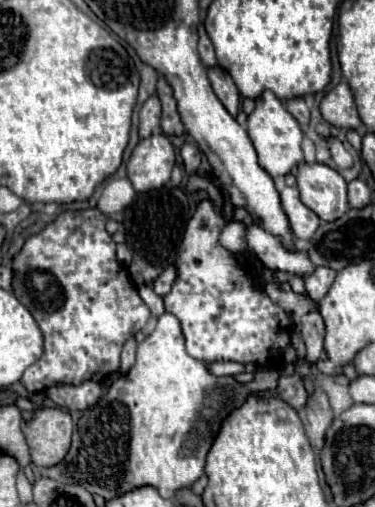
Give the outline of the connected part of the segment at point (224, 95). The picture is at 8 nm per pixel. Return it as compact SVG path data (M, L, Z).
M219 66L209 68L207 74L209 74L209 80L211 80L213 92L221 100L225 110L231 116L237 116L239 114L239 92L237 92L237 86L233 84L231 76L225 70L221 70Z

